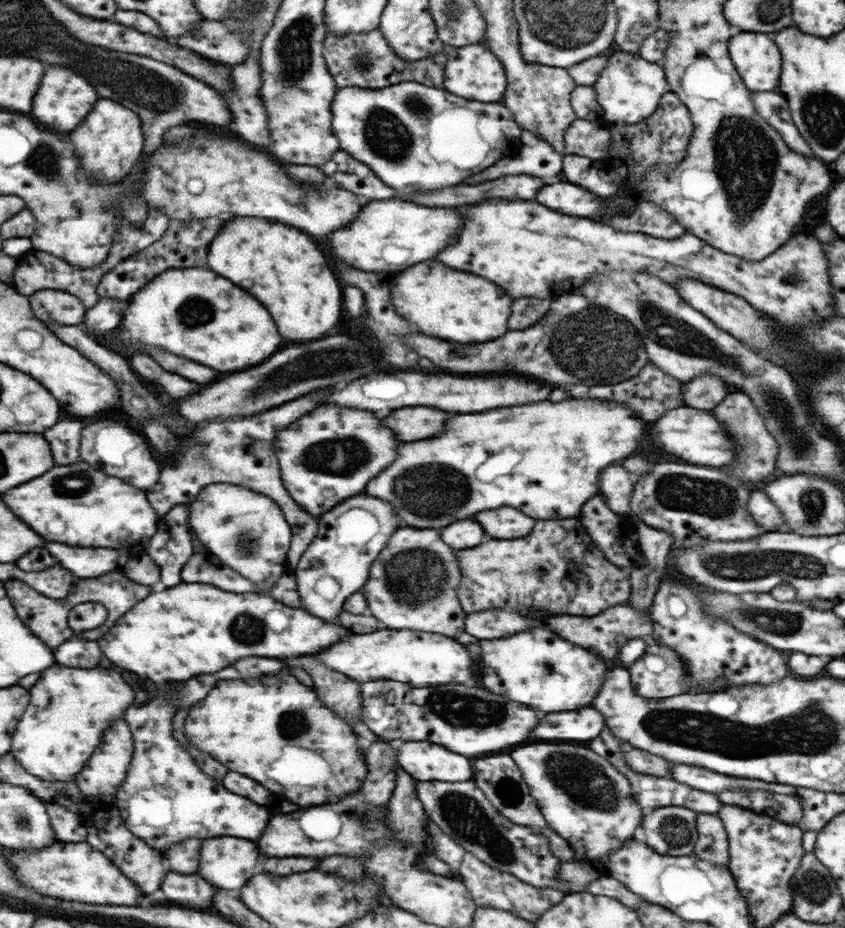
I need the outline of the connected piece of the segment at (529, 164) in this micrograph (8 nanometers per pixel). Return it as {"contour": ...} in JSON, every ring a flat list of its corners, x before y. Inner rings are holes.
{"contour":[[522,131,520,142,518,154,510,161,500,158,483,172,467,176,463,184,477,184,477,182,515,174,528,174,535,178,553,181,560,175,563,156,557,154,548,142,542,141,536,134,529,131]]}

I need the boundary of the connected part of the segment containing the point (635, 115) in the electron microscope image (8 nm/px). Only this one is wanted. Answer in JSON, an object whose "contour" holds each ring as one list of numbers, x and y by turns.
{"contour":[[615,50,606,58,602,73,592,87,596,91,596,100,604,109,606,122,622,129,626,124,635,124,653,114,661,95,667,92,667,78,661,65,646,61,637,53]]}

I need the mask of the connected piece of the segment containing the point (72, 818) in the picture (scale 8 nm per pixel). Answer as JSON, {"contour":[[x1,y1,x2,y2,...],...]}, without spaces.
{"contour":[[49,804,49,816,53,820,53,830,57,832,57,839,63,843,81,843,87,841,87,828,79,820,75,810,67,810,59,804]]}

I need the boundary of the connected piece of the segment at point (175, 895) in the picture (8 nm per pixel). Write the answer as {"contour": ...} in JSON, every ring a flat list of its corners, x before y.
{"contour":[[169,872,163,882,163,892,173,902,193,906,193,908,203,908,207,911,217,911,215,906,216,887,213,888,205,878,201,878,197,874]]}

